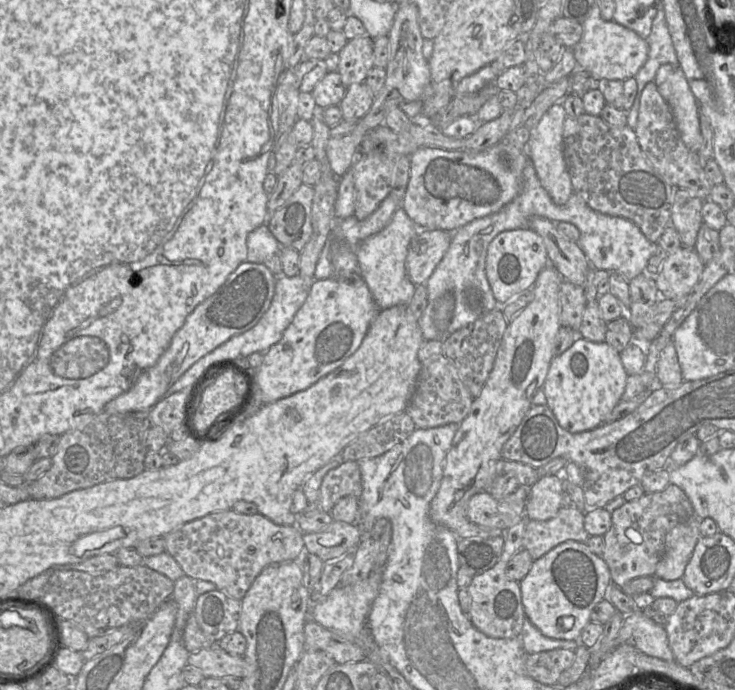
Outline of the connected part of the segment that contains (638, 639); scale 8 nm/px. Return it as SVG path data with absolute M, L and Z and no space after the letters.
M644 615L636 623L630 642L645 655L675 661L665 628Z

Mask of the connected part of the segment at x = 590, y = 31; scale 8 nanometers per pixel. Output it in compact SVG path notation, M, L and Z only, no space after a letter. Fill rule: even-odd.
M596 3L590 15L581 24L583 28L581 39L571 48L577 61L578 69L586 71L598 81L624 81L635 77L648 57L646 39L612 20L603 20Z

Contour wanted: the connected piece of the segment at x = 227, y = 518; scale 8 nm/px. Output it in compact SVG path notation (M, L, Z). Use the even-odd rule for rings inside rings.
M231 509L217 511L187 522L162 536L166 552L181 566L185 575L195 580L214 583L218 590L242 600L260 572L273 563L292 561L305 548L303 533L295 525L277 525L267 517L257 514L239 514Z

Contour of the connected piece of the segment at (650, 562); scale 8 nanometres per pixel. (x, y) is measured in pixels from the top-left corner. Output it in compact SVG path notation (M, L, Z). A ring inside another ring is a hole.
M674 484L659 492L645 493L611 512L612 525L603 535L605 546L601 557L609 567L612 583L621 587L634 578L653 576L664 553L667 533L692 516L696 515L691 502Z

